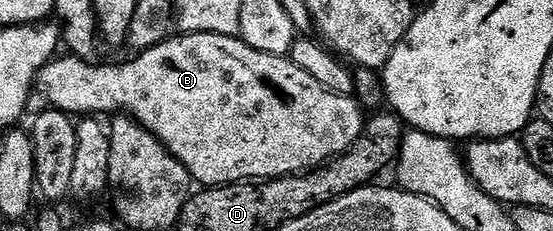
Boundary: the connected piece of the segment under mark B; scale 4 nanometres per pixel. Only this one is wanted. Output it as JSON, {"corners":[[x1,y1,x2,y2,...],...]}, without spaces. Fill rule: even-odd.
{"corners":[[184,33,182,35,172,35,160,45,155,45,151,49,140,52,133,61,127,61,123,66,101,65,90,61,82,61,80,57,74,55,56,56,55,60,49,62,42,71,39,72,37,82,37,93,47,100,48,106,60,109,63,113,72,115,103,115,99,113,118,114,122,111,126,116,131,117,137,123,149,130,154,137,169,150,179,162,189,171,192,182,203,187,214,187,216,185,237,185,240,183,266,183,274,181,277,177,294,177,296,175,306,175,312,169,318,169,342,156,353,143,358,141,365,133,365,117,363,121,364,106,360,105,354,96,342,97,333,95,333,91,325,91,313,75,301,71,297,63,291,61,290,56,278,57,269,55,265,51,257,51,249,47,238,36,209,34,209,33]]}

